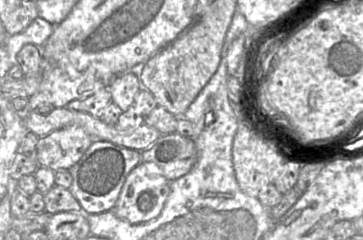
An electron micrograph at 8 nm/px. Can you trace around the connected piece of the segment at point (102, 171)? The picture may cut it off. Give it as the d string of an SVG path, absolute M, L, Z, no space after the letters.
M94 139L82 158L69 169L72 175L69 190L79 202L84 214L113 211L128 174L141 162L140 151Z

